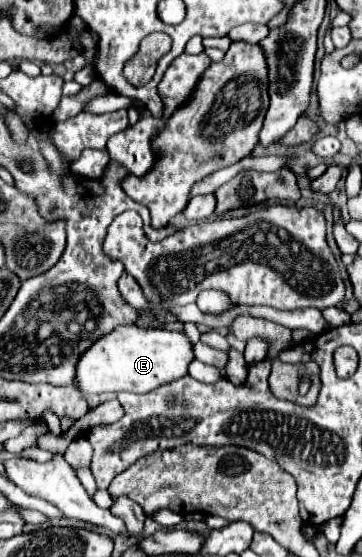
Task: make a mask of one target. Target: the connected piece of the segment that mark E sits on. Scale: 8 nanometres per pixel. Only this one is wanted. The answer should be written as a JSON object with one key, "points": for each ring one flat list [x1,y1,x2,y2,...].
{"points":[[118,325,94,341,76,365,76,387,86,395,96,393,148,393,164,383,170,383,188,373,188,363,194,359,192,343,184,333,168,329,146,329,136,325]]}

